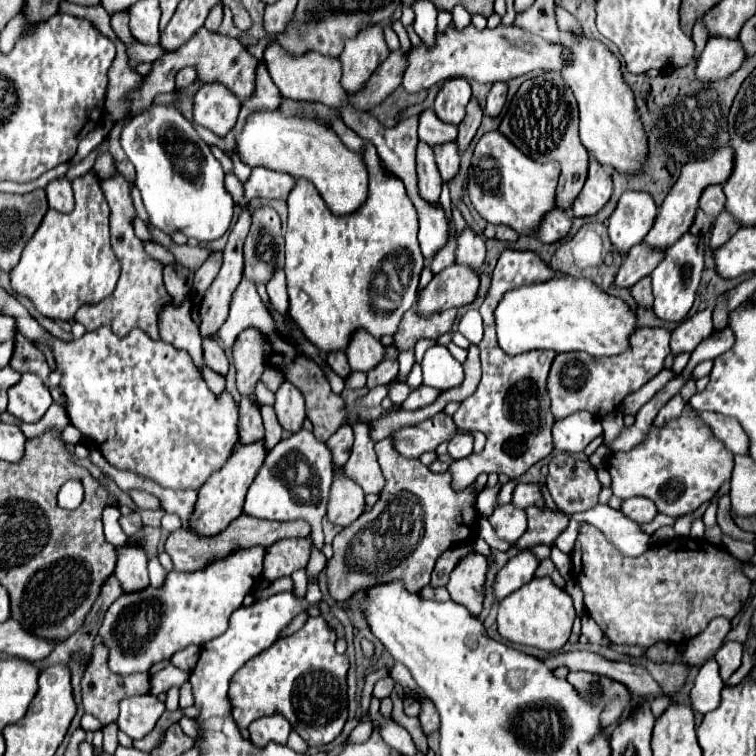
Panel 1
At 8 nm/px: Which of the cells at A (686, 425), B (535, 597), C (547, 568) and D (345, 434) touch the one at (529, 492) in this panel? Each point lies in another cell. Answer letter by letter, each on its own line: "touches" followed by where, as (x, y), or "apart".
A: apart
B: apart
C: apart
D: apart

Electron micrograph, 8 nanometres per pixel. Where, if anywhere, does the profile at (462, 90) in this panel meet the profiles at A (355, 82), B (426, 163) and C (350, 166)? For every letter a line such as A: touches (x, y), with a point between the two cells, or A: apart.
A: apart
B: apart
C: apart

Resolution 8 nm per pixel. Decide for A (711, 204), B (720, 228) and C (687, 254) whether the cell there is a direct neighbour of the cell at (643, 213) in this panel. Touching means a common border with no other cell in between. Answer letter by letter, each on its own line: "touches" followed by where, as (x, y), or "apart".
A: apart
B: apart
C: apart

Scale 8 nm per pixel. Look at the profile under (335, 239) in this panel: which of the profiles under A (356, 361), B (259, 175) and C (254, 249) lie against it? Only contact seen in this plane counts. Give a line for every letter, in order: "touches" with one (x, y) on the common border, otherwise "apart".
A: touches (362, 329)
B: touches (291, 189)
C: touches (284, 244)

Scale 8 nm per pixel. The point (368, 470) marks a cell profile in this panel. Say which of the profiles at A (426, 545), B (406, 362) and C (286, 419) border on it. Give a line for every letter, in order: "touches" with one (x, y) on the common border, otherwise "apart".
A: touches (380, 467)
B: apart
C: apart

